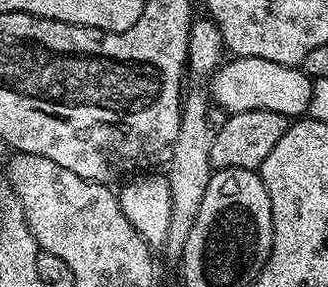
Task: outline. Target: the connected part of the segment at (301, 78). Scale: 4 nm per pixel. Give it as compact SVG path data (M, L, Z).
M236 58L224 61L209 79L211 101L228 115L254 110L281 112L288 120L307 114L312 79L302 69L285 64L273 64L273 60L260 58Z

